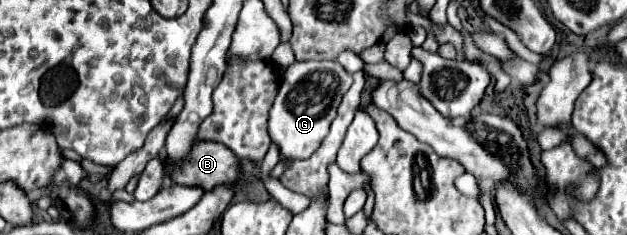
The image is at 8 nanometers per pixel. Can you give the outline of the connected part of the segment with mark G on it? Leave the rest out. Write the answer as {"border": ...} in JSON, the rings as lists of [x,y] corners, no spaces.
{"border":[[[303,61],[287,67],[285,83],[281,85],[275,103],[269,111],[269,135],[287,159],[311,157],[325,139],[331,121],[337,115],[341,97],[351,87],[351,75],[335,61]]]}

